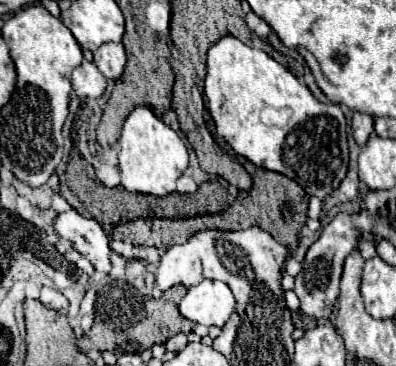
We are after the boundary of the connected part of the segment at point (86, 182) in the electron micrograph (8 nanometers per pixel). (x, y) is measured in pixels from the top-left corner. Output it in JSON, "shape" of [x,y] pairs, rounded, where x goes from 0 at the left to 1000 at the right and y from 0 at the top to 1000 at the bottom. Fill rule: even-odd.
{"shape":[[[184,402],[174,423],[167,462],[169,503],[179,525],[210,555],[210,566],[225,577],[225,587],[260,620],[270,642],[280,642],[285,620],[301,609],[321,609],[351,596],[412,596],[462,598],[492,593],[492,587],[523,587],[523,582],[558,582],[573,560],[573,516],[553,495],[523,495],[508,500],[503,516],[487,533],[432,533],[394,538],[361,527],[326,527],[311,511],[265,511],[240,481],[235,454],[205,429],[205,418]]]}

